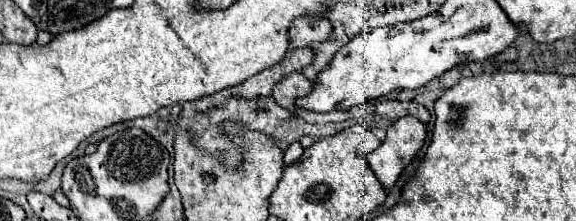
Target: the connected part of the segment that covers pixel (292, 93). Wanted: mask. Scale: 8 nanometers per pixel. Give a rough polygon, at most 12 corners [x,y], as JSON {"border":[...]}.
{"border":[[300,72],[274,86],[274,100],[294,110],[292,100],[310,92],[312,82]]}

